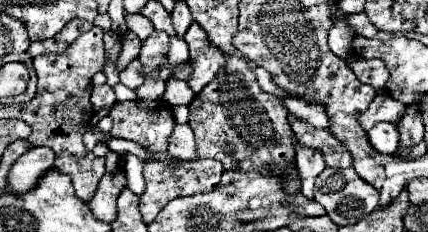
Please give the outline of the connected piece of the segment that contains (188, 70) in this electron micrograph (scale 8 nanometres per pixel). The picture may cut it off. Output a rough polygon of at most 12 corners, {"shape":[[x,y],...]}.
{"shape":[[192,62],[178,64],[172,76],[184,82],[190,80]]}

